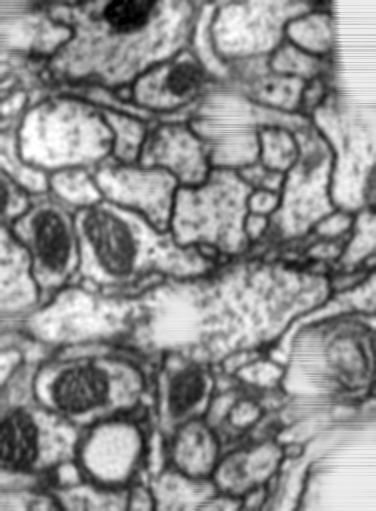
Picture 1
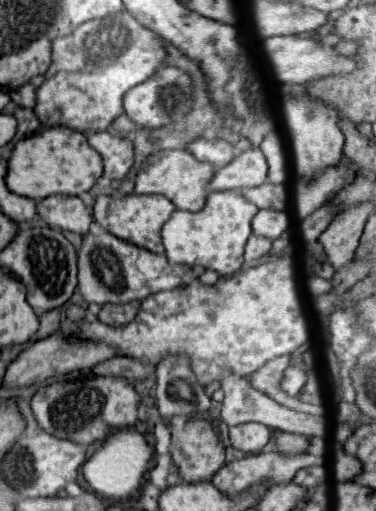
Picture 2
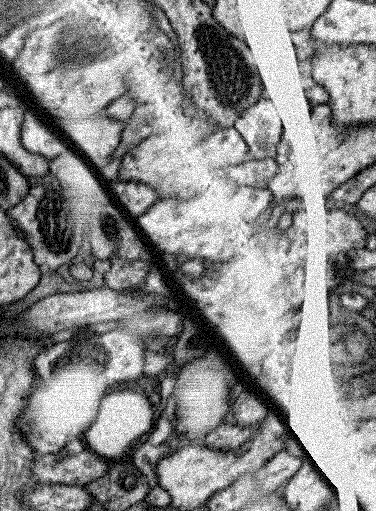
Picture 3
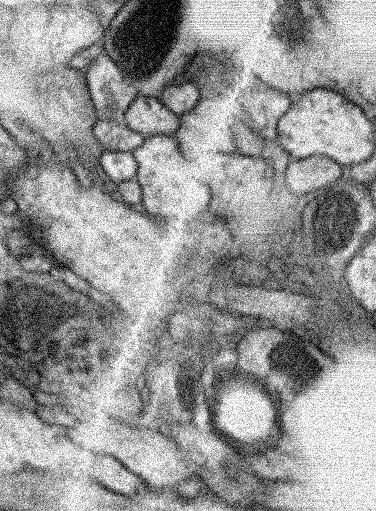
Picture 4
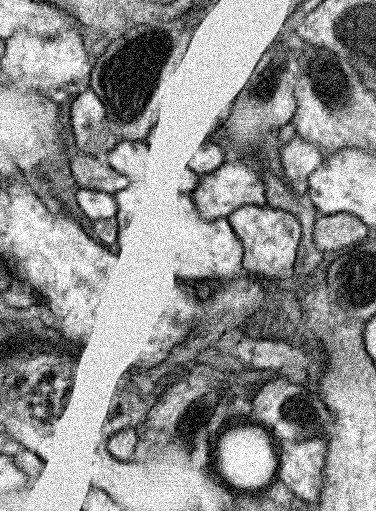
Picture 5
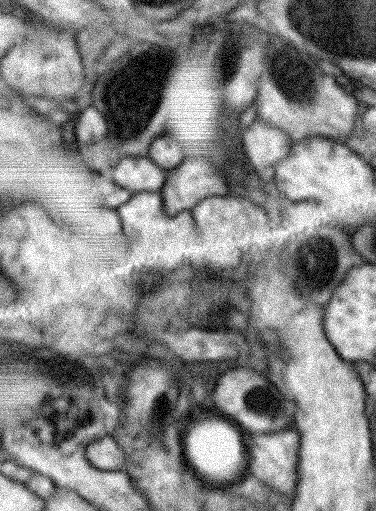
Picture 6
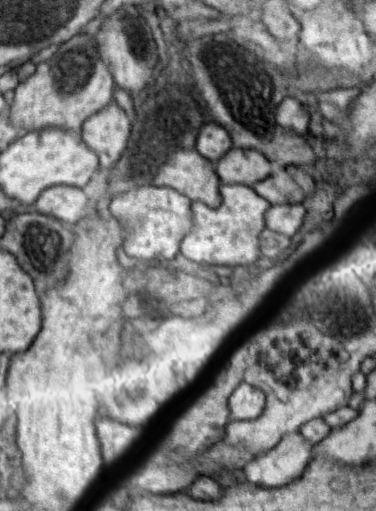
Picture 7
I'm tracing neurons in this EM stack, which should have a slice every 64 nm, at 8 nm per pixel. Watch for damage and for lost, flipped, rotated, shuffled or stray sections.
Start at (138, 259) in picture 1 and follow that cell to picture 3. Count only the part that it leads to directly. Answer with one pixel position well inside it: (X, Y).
(110, 230)

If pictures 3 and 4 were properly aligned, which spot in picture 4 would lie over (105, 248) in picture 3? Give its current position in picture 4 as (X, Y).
(274, 247)

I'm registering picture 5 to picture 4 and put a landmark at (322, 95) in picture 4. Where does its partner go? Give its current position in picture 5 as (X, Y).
(352, 153)

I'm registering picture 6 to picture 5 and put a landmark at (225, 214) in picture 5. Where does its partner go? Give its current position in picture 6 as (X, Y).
(189, 207)

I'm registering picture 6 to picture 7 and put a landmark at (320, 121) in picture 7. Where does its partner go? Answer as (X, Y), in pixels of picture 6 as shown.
(64, 128)

